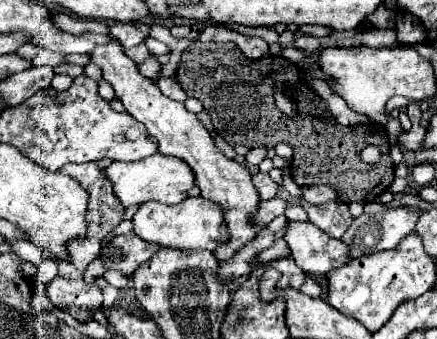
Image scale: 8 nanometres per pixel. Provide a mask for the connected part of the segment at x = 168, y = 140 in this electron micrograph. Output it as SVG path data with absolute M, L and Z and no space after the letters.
M111 39L107 45L97 47L91 53L91 61L101 67L103 79L113 85L115 95L121 99L125 111L133 119L143 123L145 129L159 141L159 153L183 159L195 175L195 183L201 189L201 197L215 201L223 207L223 217L227 223L229 239L225 243L221 243L213 251L213 255L219 261L227 261L237 251L241 251L245 245L249 245L261 231L261 227L257 227L253 223L253 215L257 213L261 199L259 199L259 193L251 181L249 169L245 165L233 161L233 159L227 159L215 147L215 141L211 139L209 131L201 125L201 121L193 113L189 113L185 109L183 103L171 101L169 97L165 97L159 91L155 81L143 77L137 71L137 65L123 53L123 47L121 47L121 43L117 43L117 39Z

